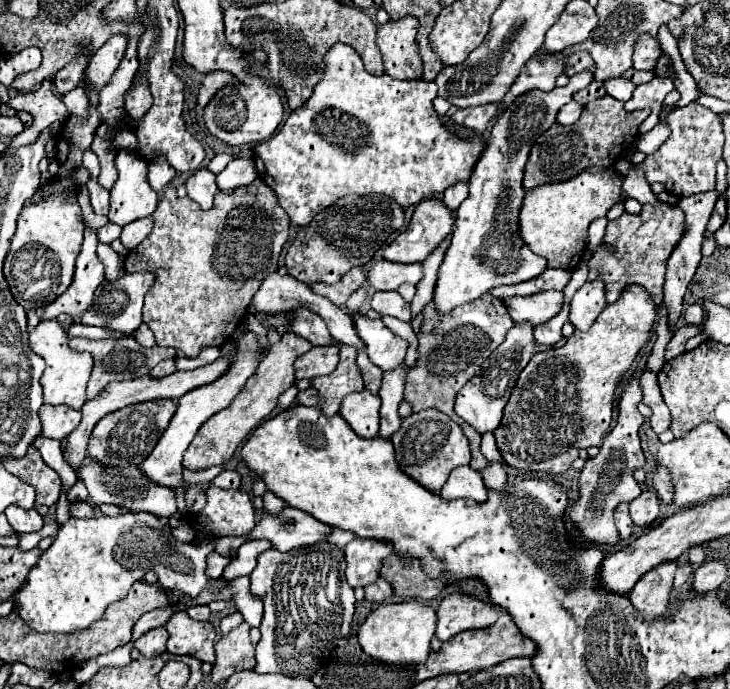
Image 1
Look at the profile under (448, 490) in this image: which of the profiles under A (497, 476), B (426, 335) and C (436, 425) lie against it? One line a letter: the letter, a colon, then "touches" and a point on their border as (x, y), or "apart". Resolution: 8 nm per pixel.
A: touches (483, 481)
B: touches (473, 468)
C: touches (449, 474)

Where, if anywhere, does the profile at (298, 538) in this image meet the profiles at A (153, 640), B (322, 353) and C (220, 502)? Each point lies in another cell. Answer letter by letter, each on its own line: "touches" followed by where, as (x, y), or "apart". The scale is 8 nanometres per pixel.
A: apart
B: apart
C: touches (253, 527)

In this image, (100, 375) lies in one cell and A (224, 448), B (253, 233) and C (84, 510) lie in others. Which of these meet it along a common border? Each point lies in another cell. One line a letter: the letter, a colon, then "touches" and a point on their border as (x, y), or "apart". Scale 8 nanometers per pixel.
A: apart
B: touches (168, 346)
C: apart

